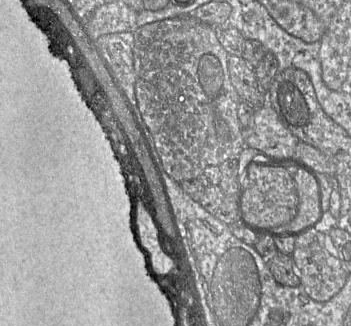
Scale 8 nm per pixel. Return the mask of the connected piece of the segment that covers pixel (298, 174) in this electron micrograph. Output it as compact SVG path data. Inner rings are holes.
M289 169L296 185L298 210L294 219L286 226L269 228L271 233L297 232L314 225L322 217L320 186L314 175L303 169Z

